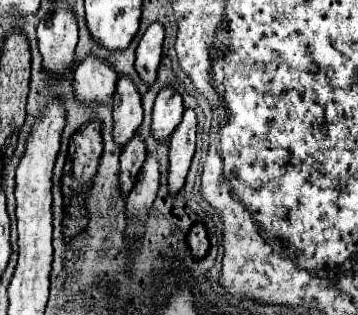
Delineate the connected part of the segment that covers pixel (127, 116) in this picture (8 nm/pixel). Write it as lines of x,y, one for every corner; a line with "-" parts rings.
129,77
117,81
117,91
113,95
113,139
119,147
125,147
129,139
137,133
143,121
141,97

